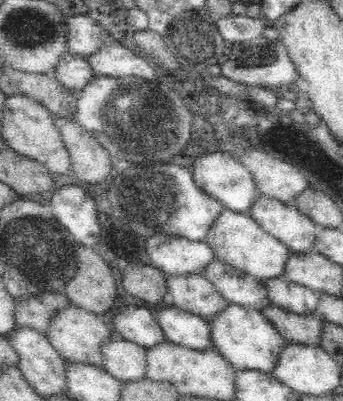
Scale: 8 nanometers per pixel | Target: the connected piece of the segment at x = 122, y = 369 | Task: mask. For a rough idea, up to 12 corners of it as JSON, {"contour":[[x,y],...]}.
{"contour":[[112,337],[104,370],[121,382],[146,379],[146,349]]}

